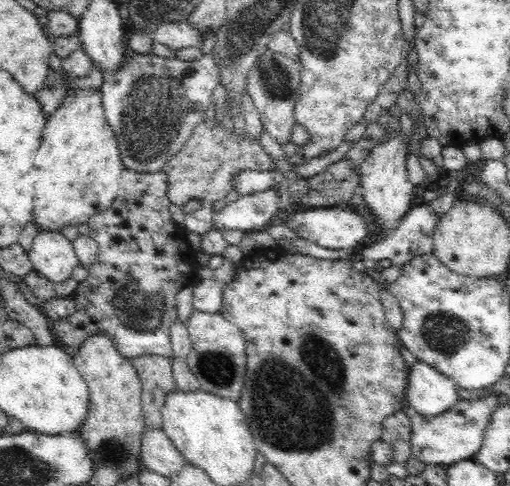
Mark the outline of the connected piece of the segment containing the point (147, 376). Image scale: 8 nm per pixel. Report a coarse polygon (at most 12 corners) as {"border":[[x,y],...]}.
{"border":[[160,355],[129,360],[141,383],[146,429],[162,430],[162,407],[177,391],[172,361]]}

